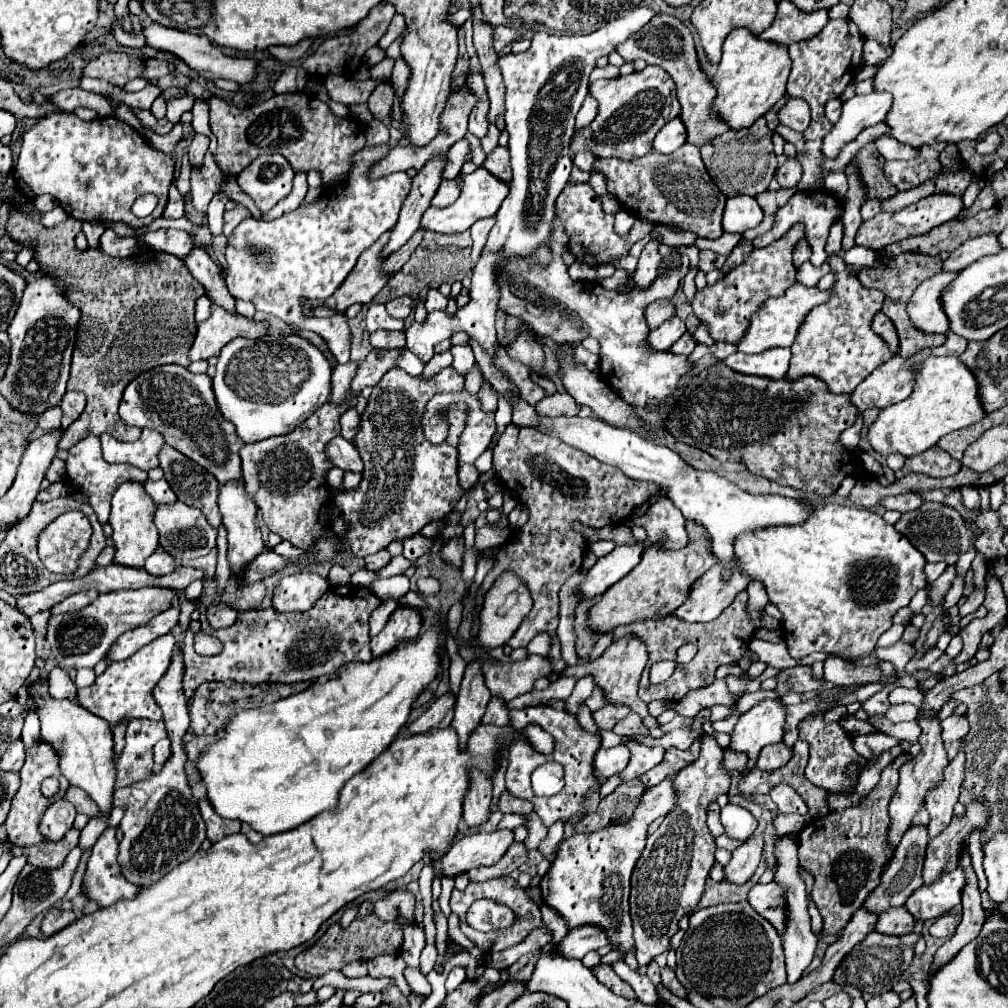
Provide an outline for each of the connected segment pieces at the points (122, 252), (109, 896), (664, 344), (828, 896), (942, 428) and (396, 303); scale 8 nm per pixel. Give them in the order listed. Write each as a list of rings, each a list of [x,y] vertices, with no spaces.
[[[104,231],[100,237],[100,249],[110,257],[132,257],[138,253],[138,241],[136,239],[124,239],[116,235],[114,231]]]
[[[119,826],[108,827],[100,843],[94,845],[92,855],[88,859],[84,893],[88,899],[96,901],[102,907],[110,907],[116,901],[134,899],[140,893],[140,887],[128,883],[120,873],[120,865],[116,863],[118,855],[118,839],[116,832]]]
[[[674,315],[674,317],[670,317],[670,321],[664,321],[658,329],[648,333],[648,343],[654,349],[664,351],[664,349],[670,349],[672,343],[676,339],[680,339],[684,333],[686,333],[686,323]]]
[[[910,753],[898,755],[898,759],[882,771],[878,785],[858,807],[840,813],[828,813],[826,817],[816,817],[808,821],[806,827],[798,833],[798,861],[800,867],[814,875],[812,901],[824,919],[824,933],[832,937],[844,931],[852,913],[858,911],[870,891],[878,887],[884,865],[892,857],[892,851],[886,843],[886,831],[890,823],[888,803],[898,785],[898,771],[910,759],[914,759]]]
[[[930,357],[918,377],[912,395],[888,409],[882,409],[878,419],[870,425],[870,443],[878,453],[902,453],[906,457],[934,447],[940,437],[950,431],[968,427],[986,417],[978,397],[978,381],[974,373],[960,361],[960,357]]]
[[[404,295],[400,299],[392,299],[386,303],[386,311],[396,319],[406,319],[410,315],[412,307],[414,307],[414,299],[408,295]]]

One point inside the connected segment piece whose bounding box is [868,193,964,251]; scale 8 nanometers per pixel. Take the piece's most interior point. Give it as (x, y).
(886, 228)

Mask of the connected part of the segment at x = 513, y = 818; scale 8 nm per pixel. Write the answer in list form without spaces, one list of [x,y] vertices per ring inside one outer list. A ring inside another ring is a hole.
[[[510,813],[510,815],[504,815],[504,819],[502,819],[502,823],[498,825],[498,827],[506,827],[506,829],[516,829],[516,827],[520,827],[520,825],[524,825],[526,823],[526,815],[522,815],[520,813]]]

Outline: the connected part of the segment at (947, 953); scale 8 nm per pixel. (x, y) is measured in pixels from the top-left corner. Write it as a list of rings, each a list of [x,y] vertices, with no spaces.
[[[964,849],[964,857],[960,861],[960,865],[966,869],[966,877],[968,877],[968,885],[964,887],[964,897],[962,897],[962,921],[956,929],[956,933],[936,951],[934,955],[934,963],[932,963],[932,969],[928,973],[928,979],[936,973],[936,969],[940,969],[942,965],[950,963],[956,953],[968,945],[982,929],[984,925],[984,919],[986,919],[986,913],[980,905],[980,891],[978,891],[978,879],[974,875],[974,869],[972,869],[972,863],[970,863],[970,855],[968,855],[968,849]]]

